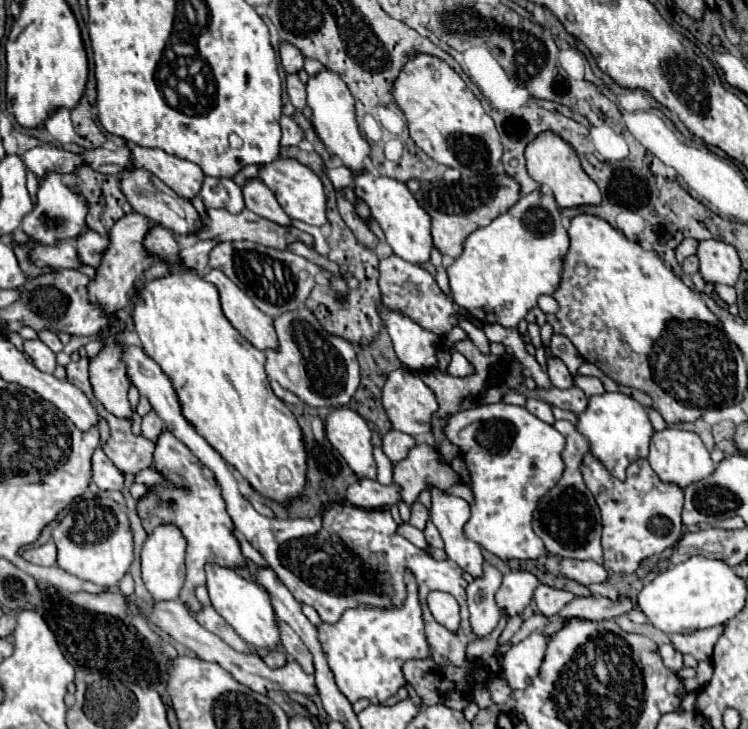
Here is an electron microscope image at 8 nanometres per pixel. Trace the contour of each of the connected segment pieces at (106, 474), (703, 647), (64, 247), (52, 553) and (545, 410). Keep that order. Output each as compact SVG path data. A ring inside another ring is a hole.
M100 447L92 455L92 481L100 489L112 491L124 489L124 473L106 457L106 453Z
M714 625L708 629L686 633L686 635L674 633L674 635L670 635L670 639L672 639L672 645L680 653L692 653L698 661L702 661L702 659L712 657L714 645L722 633L724 633L724 625Z
M36 243L34 251L32 251L32 261L42 265L54 265L54 267L62 267L62 269L80 269L82 261L78 255L78 249L72 243L60 243L58 247L46 247Z
M52 541L40 545L40 547L32 547L32 549L26 549L22 551L22 557L34 565L44 565L44 567L50 567L50 565L56 565L56 547Z
M528 399L528 401L526 401L526 409L528 409L532 415L536 415L538 419L542 419L544 423L550 423L550 425L552 425L552 423L556 421L550 405L544 403L544 401L540 401L540 399Z

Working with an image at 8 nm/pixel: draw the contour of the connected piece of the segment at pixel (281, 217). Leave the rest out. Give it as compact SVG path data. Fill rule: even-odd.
M246 179L246 183L242 185L242 195L244 195L244 203L250 211L254 211L256 215L270 219L274 223L290 223L290 217L282 211L282 207L278 205L274 193L258 179Z

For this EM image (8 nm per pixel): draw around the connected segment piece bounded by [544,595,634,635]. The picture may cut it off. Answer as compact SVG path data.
M596 595L576 597L572 603L568 603L560 611L560 615L544 629L544 633L552 635L570 617L584 617L584 619L600 621L600 619L612 619L612 617L618 617L622 613L628 613L632 607L634 607L634 603L630 601L628 595L618 595L616 601L612 601L608 597L596 597Z

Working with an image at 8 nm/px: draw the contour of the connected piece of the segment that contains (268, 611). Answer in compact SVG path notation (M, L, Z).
M216 563L206 565L206 587L210 601L214 609L232 625L232 629L252 647L266 647L274 649L280 639L278 639L278 629L276 629L276 615L270 605L270 599L262 587L258 587L254 581L244 579L238 571L220 567Z

